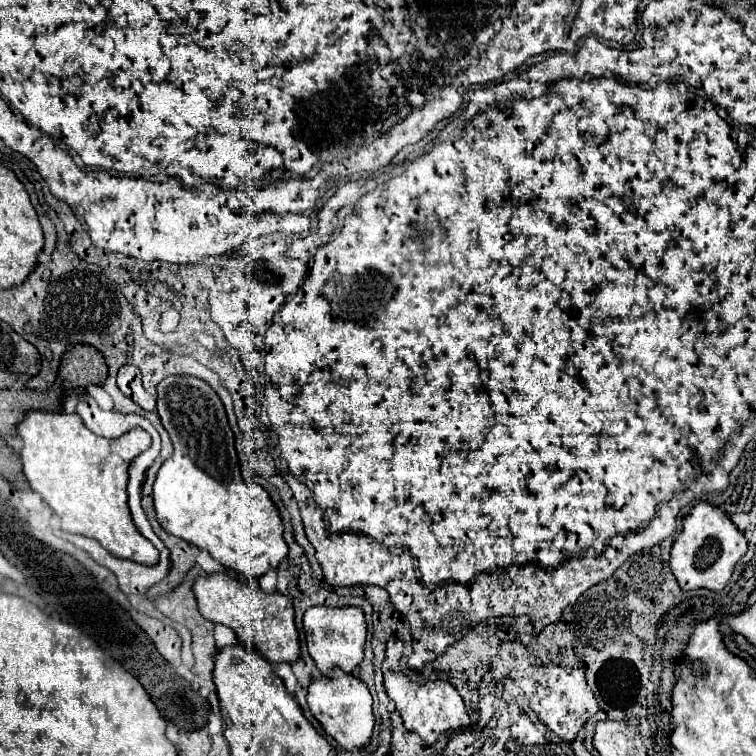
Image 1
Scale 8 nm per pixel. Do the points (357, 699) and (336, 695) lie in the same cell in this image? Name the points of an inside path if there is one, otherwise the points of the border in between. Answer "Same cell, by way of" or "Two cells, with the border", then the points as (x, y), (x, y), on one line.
Same cell, by way of (347, 697)

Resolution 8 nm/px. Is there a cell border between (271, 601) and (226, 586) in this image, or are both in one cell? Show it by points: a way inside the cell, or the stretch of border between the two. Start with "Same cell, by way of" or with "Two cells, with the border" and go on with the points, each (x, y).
Same cell, by way of (249, 596)

